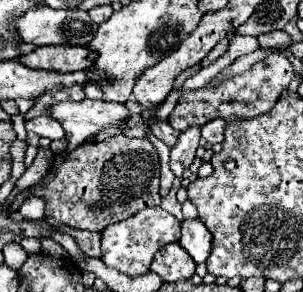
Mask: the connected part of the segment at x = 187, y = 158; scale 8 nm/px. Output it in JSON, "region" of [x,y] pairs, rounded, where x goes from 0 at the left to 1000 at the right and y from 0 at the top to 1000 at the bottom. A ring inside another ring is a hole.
{"region":[[[637,432],[624,445],[611,445],[584,493],[564,507],[564,589],[578,596],[578,610],[597,610],[604,582],[617,582],[644,541],[644,514],[657,500],[657,432]]]}

